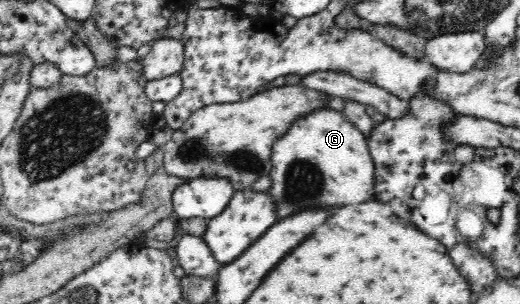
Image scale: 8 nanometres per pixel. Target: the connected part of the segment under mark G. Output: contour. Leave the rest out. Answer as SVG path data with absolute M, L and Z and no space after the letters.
M328 108L314 109L296 121L290 123L290 129L279 137L272 146L271 153L273 185L268 190L276 202L278 217L288 217L300 209L324 205L324 207L342 207L358 205L366 199L376 198L374 191L374 171L376 169L366 136L342 112Z

